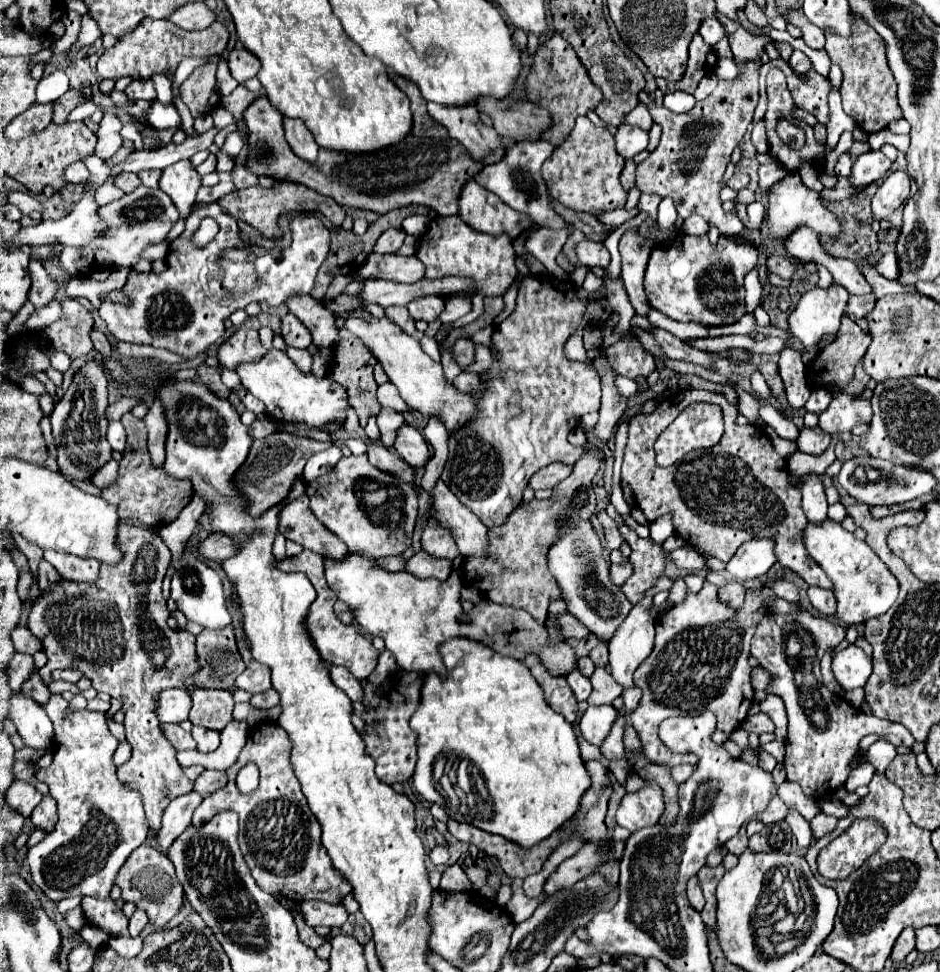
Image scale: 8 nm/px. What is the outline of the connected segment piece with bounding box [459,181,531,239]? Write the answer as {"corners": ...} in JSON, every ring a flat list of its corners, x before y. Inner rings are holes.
{"corners":[[467,181,461,189,459,217,467,221,475,231,491,235,507,233,511,239,515,239,531,225,529,217,511,211,509,205,503,205,499,197,475,181]]}

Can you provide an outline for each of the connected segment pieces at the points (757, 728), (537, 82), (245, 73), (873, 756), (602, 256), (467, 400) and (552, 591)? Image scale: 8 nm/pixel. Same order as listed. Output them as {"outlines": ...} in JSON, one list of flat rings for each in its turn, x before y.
{"outlines":[[[757,713,757,715,751,715,751,717,745,719,743,729,747,729,747,731,755,731,755,733,761,733,761,731,771,733,771,731,775,729,775,725,773,725,773,721,771,721,765,713]],[[559,33,539,45,533,57,533,69,525,81,525,95,529,101,551,113,551,125,541,133,539,139,551,141,555,145,563,143,571,135,577,117,595,111,595,107,603,101,603,93,589,79,589,73,577,57,575,49]],[[233,49,229,53,229,69,231,69,231,75,237,79,237,83,245,83,247,79,259,73,261,61,247,49,241,49,241,51]],[[879,739,869,747,869,751,867,751,867,759,873,763,873,767,877,769,877,771,881,771,881,773,885,773,885,769,887,769,887,765,893,761,893,757,897,755,897,751,895,751,895,745,891,745,890,742]],[[581,241,575,245,575,253,579,257,579,263,581,265,591,265,591,267,603,267,607,269,609,267,609,251,605,249,603,243,593,243,593,241]],[[353,317,353,319,345,319,345,329,351,331,353,335,357,335,361,339,361,343,371,351,371,355,381,363,387,377,399,389,403,401,409,407,413,407,421,413,427,413,427,415,437,415,439,419,443,419,447,431,453,431,453,429,465,425,471,417,475,417,477,409,473,405,471,395,455,391,453,385,443,379,441,363,435,363,421,349,421,345,415,339,411,339,399,325,391,323,389,319]],[[587,441,585,453,573,465,573,473,553,489,551,499,531,499,529,503,523,501,513,513,509,513,505,523,489,527,487,557,464,559,461,565,464,582,467,583,466,579,472,580,471,585,479,589,485,599,513,609,523,609,531,613,531,617,539,625,543,625,547,621,549,603,555,599,563,599,563,593,549,571,547,553,565,535,565,531,579,527,583,521,593,521,595,511,593,477,603,465,603,461,605,461,603,447]]]}

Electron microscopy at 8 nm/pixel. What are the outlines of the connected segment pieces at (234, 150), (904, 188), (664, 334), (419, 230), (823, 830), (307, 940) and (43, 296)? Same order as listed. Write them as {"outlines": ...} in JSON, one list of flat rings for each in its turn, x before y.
{"outlines":[[[231,131,227,137,225,137,225,143,221,147,221,151,225,151,229,157,235,157,239,155,239,151,243,149,243,137,237,133,237,131]],[[905,171,889,173,889,177,873,197,873,215,877,217,877,221,891,215,903,203,903,199,909,195,909,185,911,177]],[[651,329,649,331,651,337,657,341,657,345,661,347,663,355,667,355,669,359,683,359,683,361,691,361,691,363,697,363,697,365,703,365,703,367,711,367,711,359,705,351,699,351,699,349,693,349,691,345,687,345,685,341,677,339,675,335,671,335,669,331,663,331,663,329]],[[411,215,403,221,403,229,407,235,413,235,413,237,421,237,425,233,429,225,429,217,427,215]],[[819,812,809,823,813,832,813,836,819,839,833,831,837,825,838,819,833,816]],[[295,913,295,923,297,923,297,929,299,929,299,939,301,939,307,947,317,949,319,945,325,943,325,939,323,939,321,935,317,935,315,929,311,929,311,927,303,921,303,917,301,917,299,913]],[[29,259,29,277,31,277,31,289,29,289,29,301,39,309,43,305,47,305,49,301,53,301,55,291,57,291,57,283,49,277,49,273,45,271,43,263,39,263,37,259]]]}

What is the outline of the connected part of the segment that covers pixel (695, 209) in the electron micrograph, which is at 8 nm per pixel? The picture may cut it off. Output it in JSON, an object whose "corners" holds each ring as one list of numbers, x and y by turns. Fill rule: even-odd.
{"corners":[[759,57,737,65,739,75,735,79,719,79,715,91,707,99,699,101,689,113,677,115,649,101,651,117,663,127,663,133,657,149,637,165,637,187,643,187,645,193,671,197,679,219,687,219,689,215,697,213,727,237,735,237,743,229,743,223,737,215,723,211,719,201,719,181,729,165,733,149,739,145,747,127,751,125,753,109,759,99,759,67]]}

